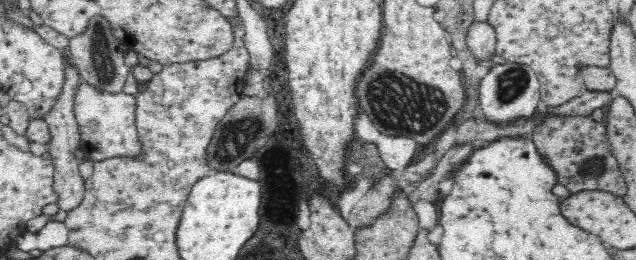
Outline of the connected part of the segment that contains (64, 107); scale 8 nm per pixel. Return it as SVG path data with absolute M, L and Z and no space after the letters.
M65 63L67 73L67 83L63 88L63 95L59 99L56 108L44 119L49 127L50 142L47 144L49 157L54 164L55 172L53 175L53 192L57 195L57 205L64 212L72 211L84 198L85 180L79 173L80 161L76 159L76 151L81 148L80 126L74 114L75 89L81 84L82 80L78 76L75 66Z

